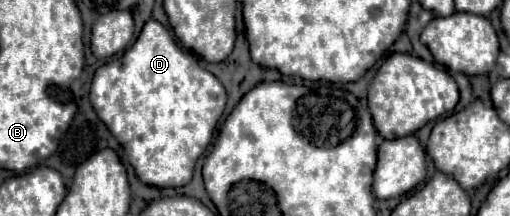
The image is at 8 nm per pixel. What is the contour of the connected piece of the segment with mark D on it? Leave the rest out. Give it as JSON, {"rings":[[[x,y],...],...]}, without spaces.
{"rings":[[[155,19],[145,23],[137,41],[121,57],[95,71],[89,97],[99,119],[123,145],[137,179],[153,187],[183,187],[191,181],[195,163],[211,143],[213,129],[223,115],[227,101],[221,81],[205,71],[195,55],[179,49],[169,31]]]}

